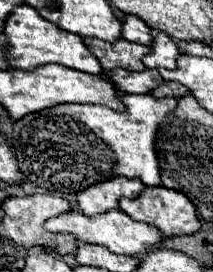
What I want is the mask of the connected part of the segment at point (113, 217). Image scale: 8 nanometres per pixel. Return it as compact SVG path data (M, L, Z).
M69 210L65 214L49 218L45 222L45 230L47 232L67 232L67 234L73 234L79 242L99 244L99 246L109 248L115 254L127 254L127 256L141 256L147 250L161 246L161 234L157 232L157 228L149 228L147 224L137 224L137 222L129 220L129 216L125 216L125 212L121 212L121 210L109 210L99 216L85 216L79 210Z

